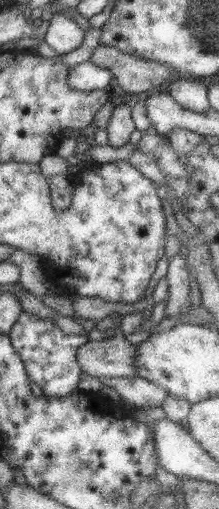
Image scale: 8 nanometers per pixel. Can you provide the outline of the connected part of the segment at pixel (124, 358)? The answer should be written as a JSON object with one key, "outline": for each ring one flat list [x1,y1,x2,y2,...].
{"outline":[[116,329,116,336,104,341,87,341,76,348,75,360,84,376,134,376,132,360,136,345,130,345]]}

